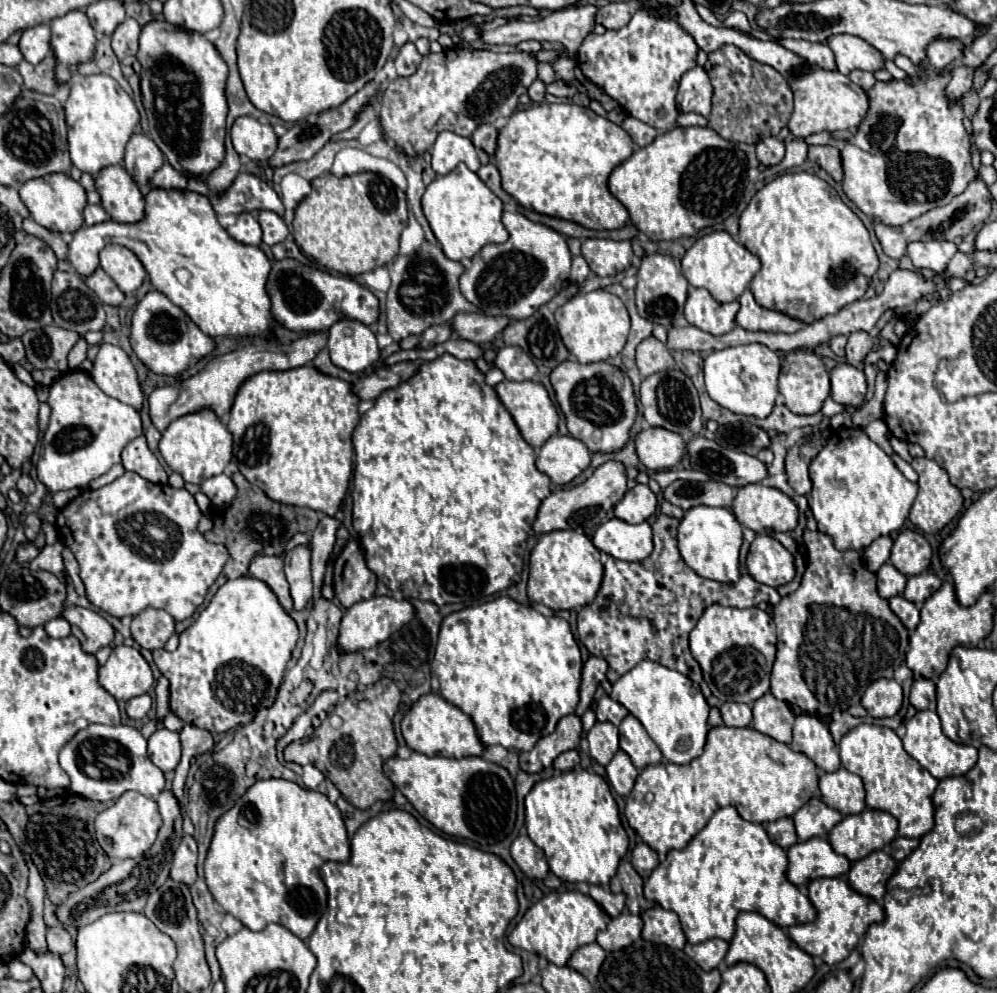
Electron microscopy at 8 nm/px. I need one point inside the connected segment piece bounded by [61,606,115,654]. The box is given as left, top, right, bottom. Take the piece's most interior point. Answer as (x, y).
(94, 632)

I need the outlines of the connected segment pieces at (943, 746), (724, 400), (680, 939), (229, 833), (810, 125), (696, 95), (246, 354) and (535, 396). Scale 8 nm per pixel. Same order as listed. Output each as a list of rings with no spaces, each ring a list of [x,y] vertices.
[[[921,710],[911,720],[907,720],[907,734],[903,736],[903,748],[911,754],[925,770],[929,770],[937,780],[947,776],[963,776],[977,762],[977,748],[955,744],[941,730],[941,720],[933,710]]]
[[[745,344],[745,346],[715,350],[705,358],[703,364],[705,388],[711,400],[715,400],[717,404],[735,414],[757,416],[757,418],[767,418],[775,406],[779,370],[781,370],[779,356],[773,350],[765,348],[763,344]]]
[[[655,906],[651,910],[645,910],[641,914],[645,926],[641,936],[653,944],[665,944],[669,948],[683,948],[685,946],[685,934],[679,922],[679,916],[673,910],[663,910],[661,906]]]
[[[269,778],[255,782],[245,796],[217,820],[215,836],[205,860],[205,880],[209,892],[225,912],[233,914],[249,930],[263,930],[267,924],[275,922],[289,928],[297,938],[307,940],[327,908],[327,892],[317,886],[317,870],[329,860],[347,862],[349,856],[351,848],[343,816],[325,794],[301,788],[289,780]]]
[[[813,66],[811,74],[789,76],[789,86],[795,96],[795,108],[787,128],[795,138],[807,138],[817,132],[837,132],[837,130],[859,128],[859,124],[869,112],[869,96],[863,92],[863,88],[855,86],[841,72],[827,72],[827,70],[821,70],[819,66]]]
[[[695,66],[693,70],[685,72],[685,76],[681,78],[679,94],[677,94],[677,110],[709,116],[711,94],[713,88],[707,72],[701,66]]]
[[[311,334],[307,338],[299,338],[291,344],[277,344],[277,342],[252,342],[242,341],[238,347],[227,354],[215,356],[201,372],[197,372],[195,376],[175,384],[175,386],[163,386],[163,388],[155,388],[147,402],[149,402],[149,416],[155,424],[155,428],[159,432],[163,432],[175,418],[181,418],[185,414],[195,414],[201,410],[211,410],[215,412],[219,418],[223,418],[225,414],[229,414],[233,400],[239,392],[239,388],[243,386],[243,382],[247,382],[253,374],[271,370],[271,372],[283,372],[283,370],[293,370],[293,368],[301,368],[305,364],[309,364],[317,352],[325,346],[327,336],[325,334]]]
[[[503,380],[497,388],[497,394],[503,402],[503,406],[511,412],[515,424],[519,426],[521,436],[525,438],[525,442],[533,448],[539,450],[551,436],[557,434],[557,426],[559,426],[559,412],[553,404],[553,400],[549,398],[549,392],[545,390],[543,384],[539,382],[511,382],[511,380]]]

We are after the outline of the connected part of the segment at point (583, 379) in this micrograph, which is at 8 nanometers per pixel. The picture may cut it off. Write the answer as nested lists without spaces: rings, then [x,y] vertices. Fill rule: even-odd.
[[[567,360],[551,372],[551,384],[557,402],[565,412],[571,436],[581,440],[591,452],[617,452],[629,442],[629,432],[637,418],[637,398],[629,376],[625,376],[617,366],[609,362],[583,366],[577,360]],[[595,430],[601,430],[599,440],[593,438]]]

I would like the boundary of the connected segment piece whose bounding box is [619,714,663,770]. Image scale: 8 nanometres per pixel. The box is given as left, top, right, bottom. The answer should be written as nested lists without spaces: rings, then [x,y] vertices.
[[[631,714],[619,724],[619,746],[623,752],[629,754],[637,770],[643,770],[651,764],[659,764],[663,760],[663,754],[657,744],[649,738],[643,724]]]

